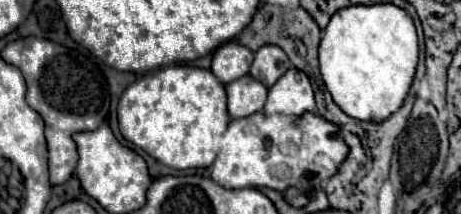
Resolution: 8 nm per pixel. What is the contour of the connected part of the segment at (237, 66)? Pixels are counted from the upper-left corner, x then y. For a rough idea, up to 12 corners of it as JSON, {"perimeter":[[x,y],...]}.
{"perimeter":[[229,41],[215,51],[211,71],[221,83],[247,75],[253,51]]}

